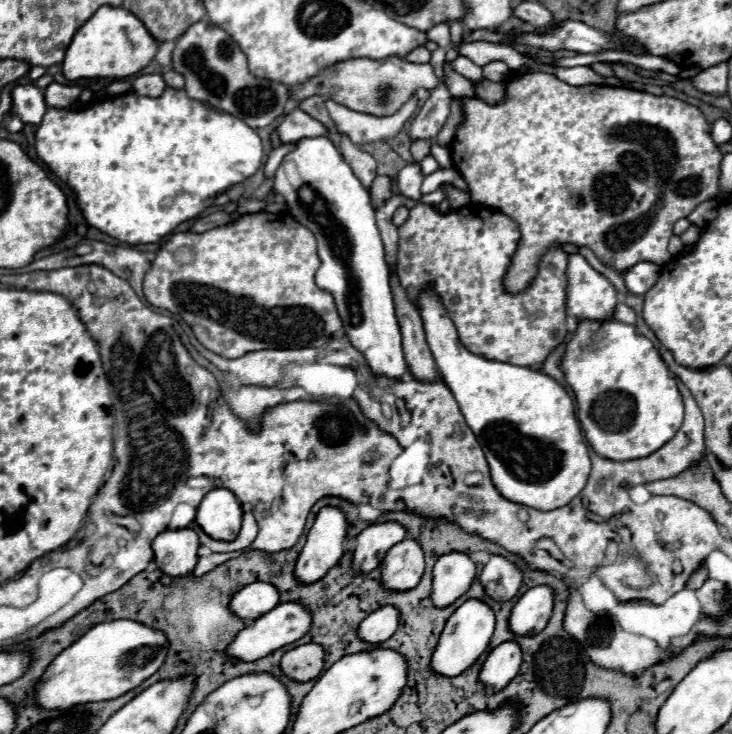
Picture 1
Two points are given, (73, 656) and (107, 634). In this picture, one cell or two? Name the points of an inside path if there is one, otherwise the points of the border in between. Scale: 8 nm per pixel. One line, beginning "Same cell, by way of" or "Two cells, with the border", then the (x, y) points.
Same cell, by way of (95, 652)

